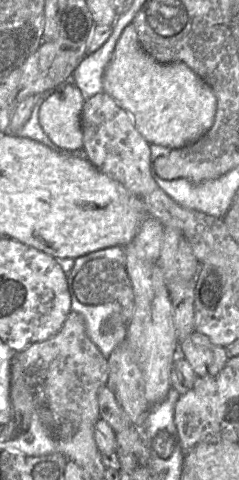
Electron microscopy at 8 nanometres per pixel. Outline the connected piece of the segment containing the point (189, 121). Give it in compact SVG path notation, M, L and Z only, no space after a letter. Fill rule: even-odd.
M132 22L117 40L102 82L103 91L131 116L135 128L149 144L171 149L184 147L199 139L214 123L217 102L210 86L185 63L160 63L146 54Z

